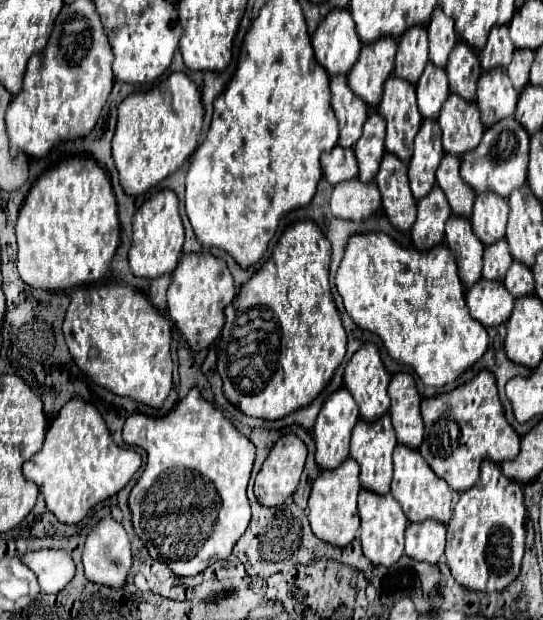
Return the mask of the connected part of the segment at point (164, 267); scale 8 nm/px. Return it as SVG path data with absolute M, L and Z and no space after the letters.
M171 189L159 191L155 197L145 201L133 217L133 245L129 251L129 265L133 275L155 279L165 273L173 273L181 257L183 239L185 239L185 231L179 215L177 195Z

